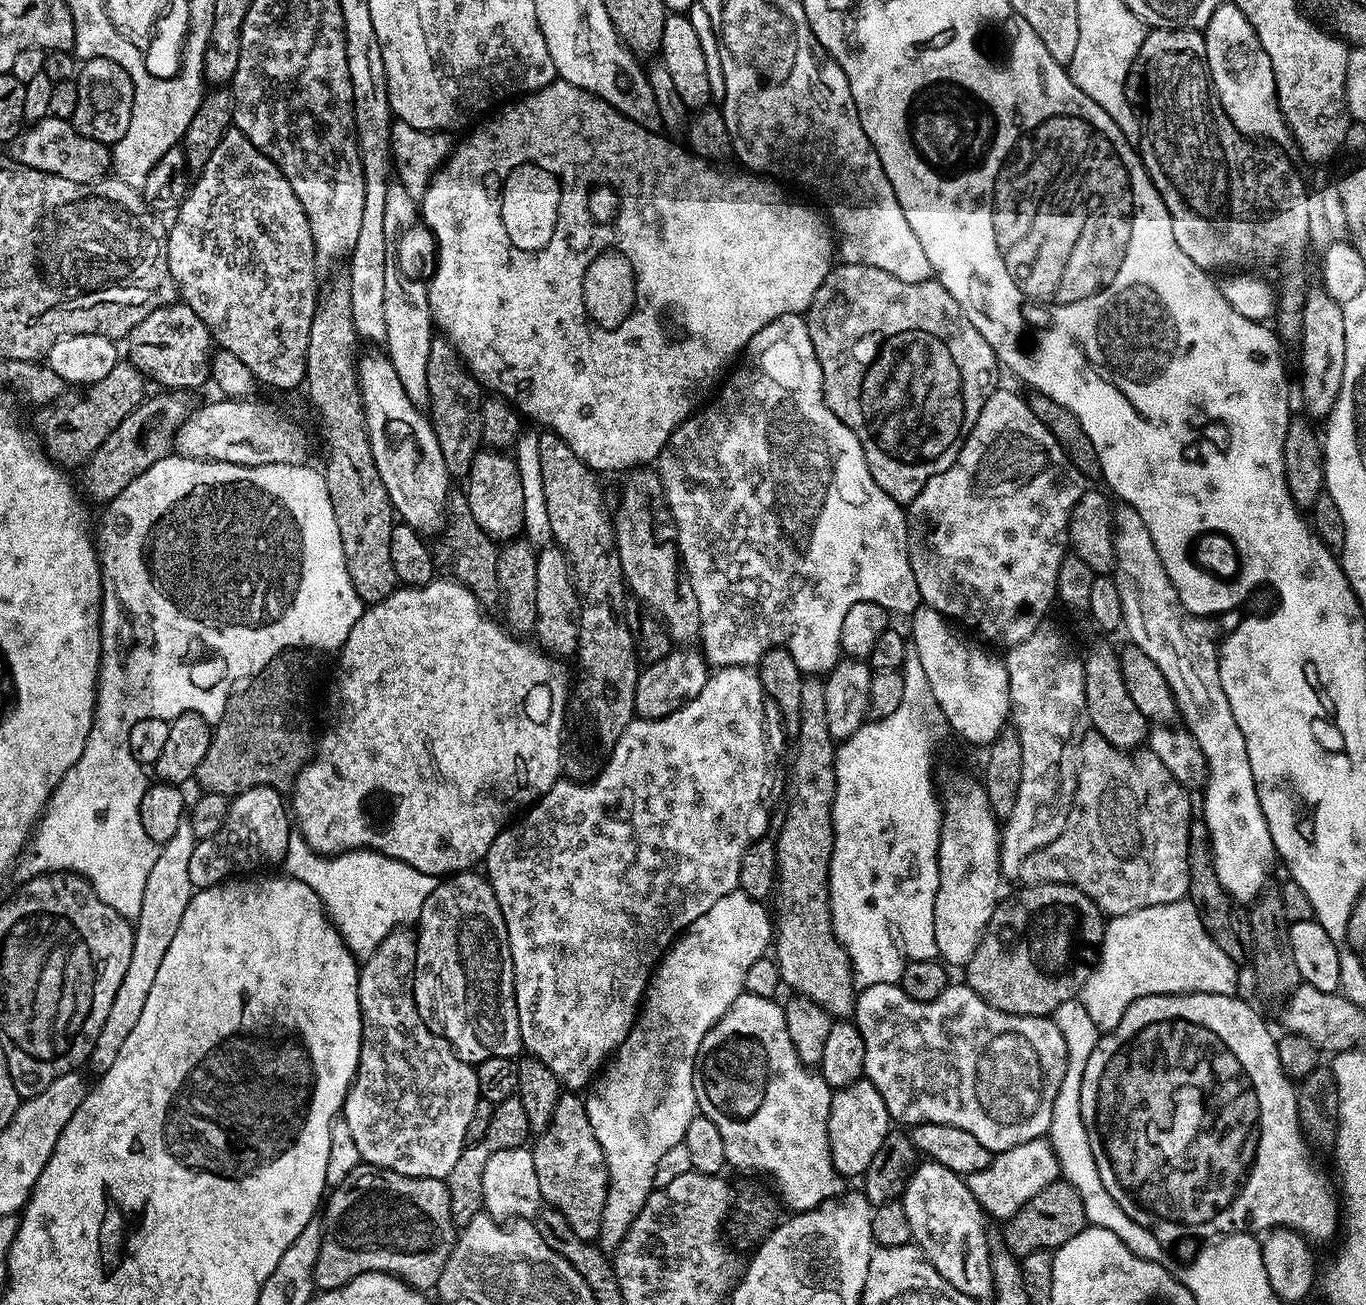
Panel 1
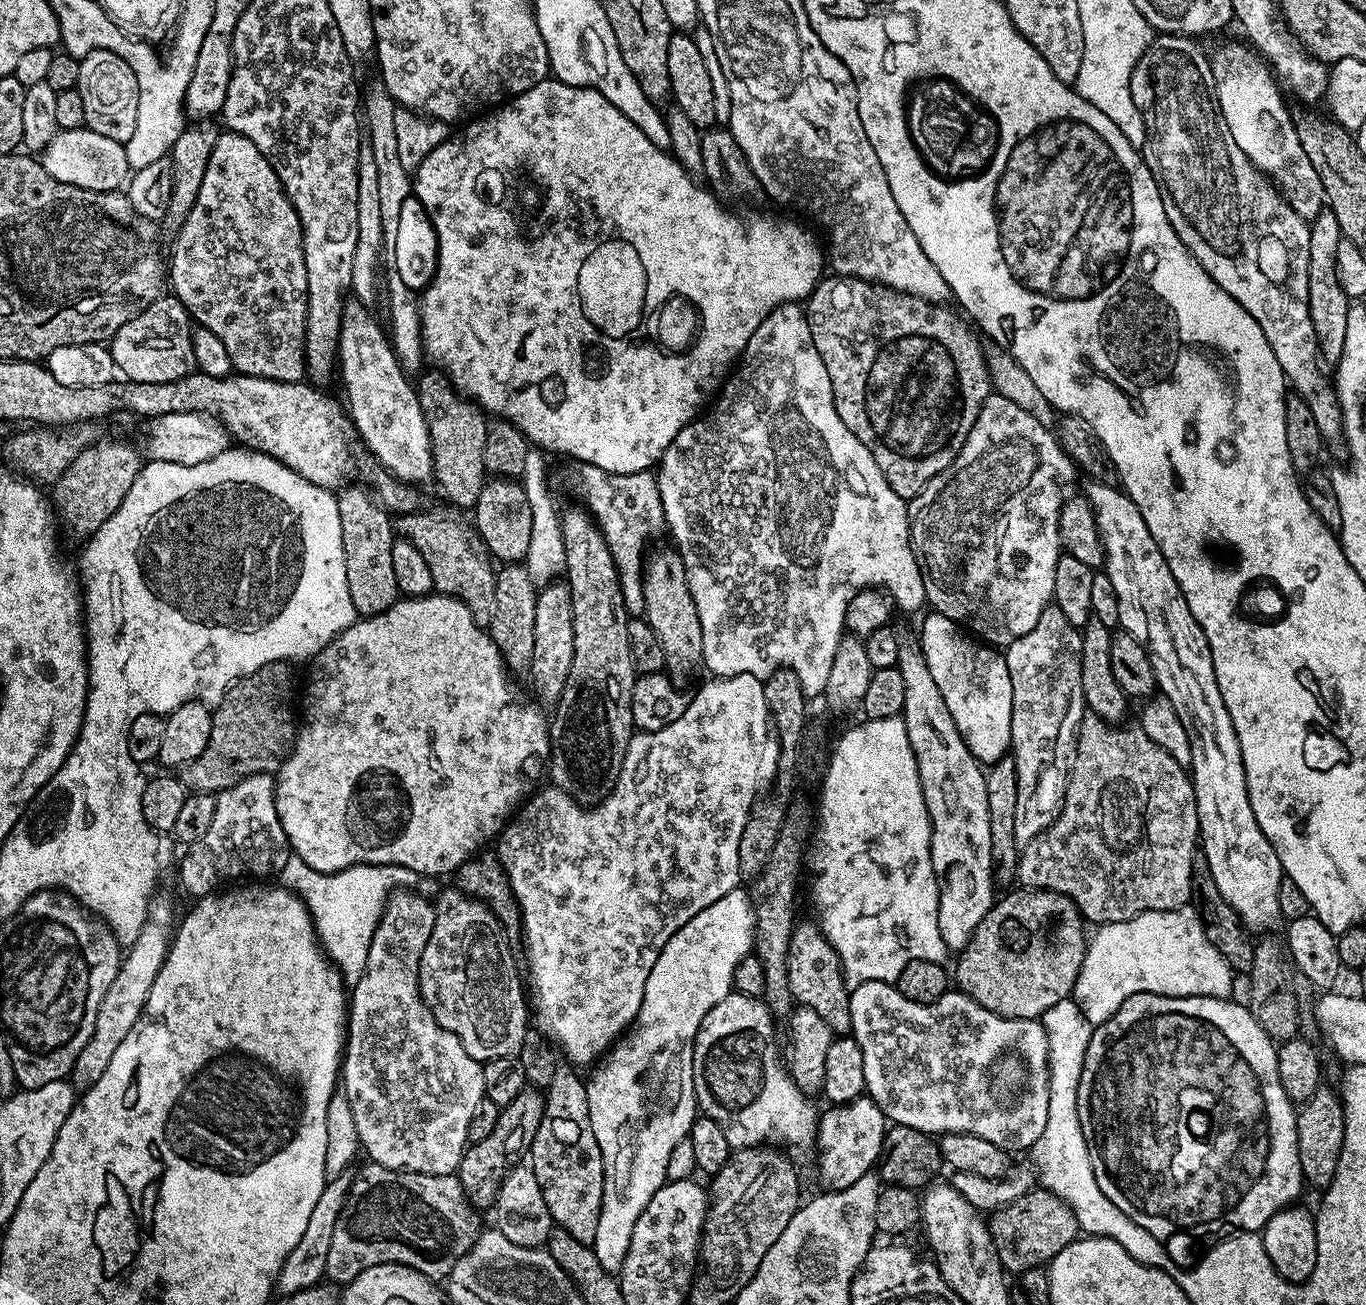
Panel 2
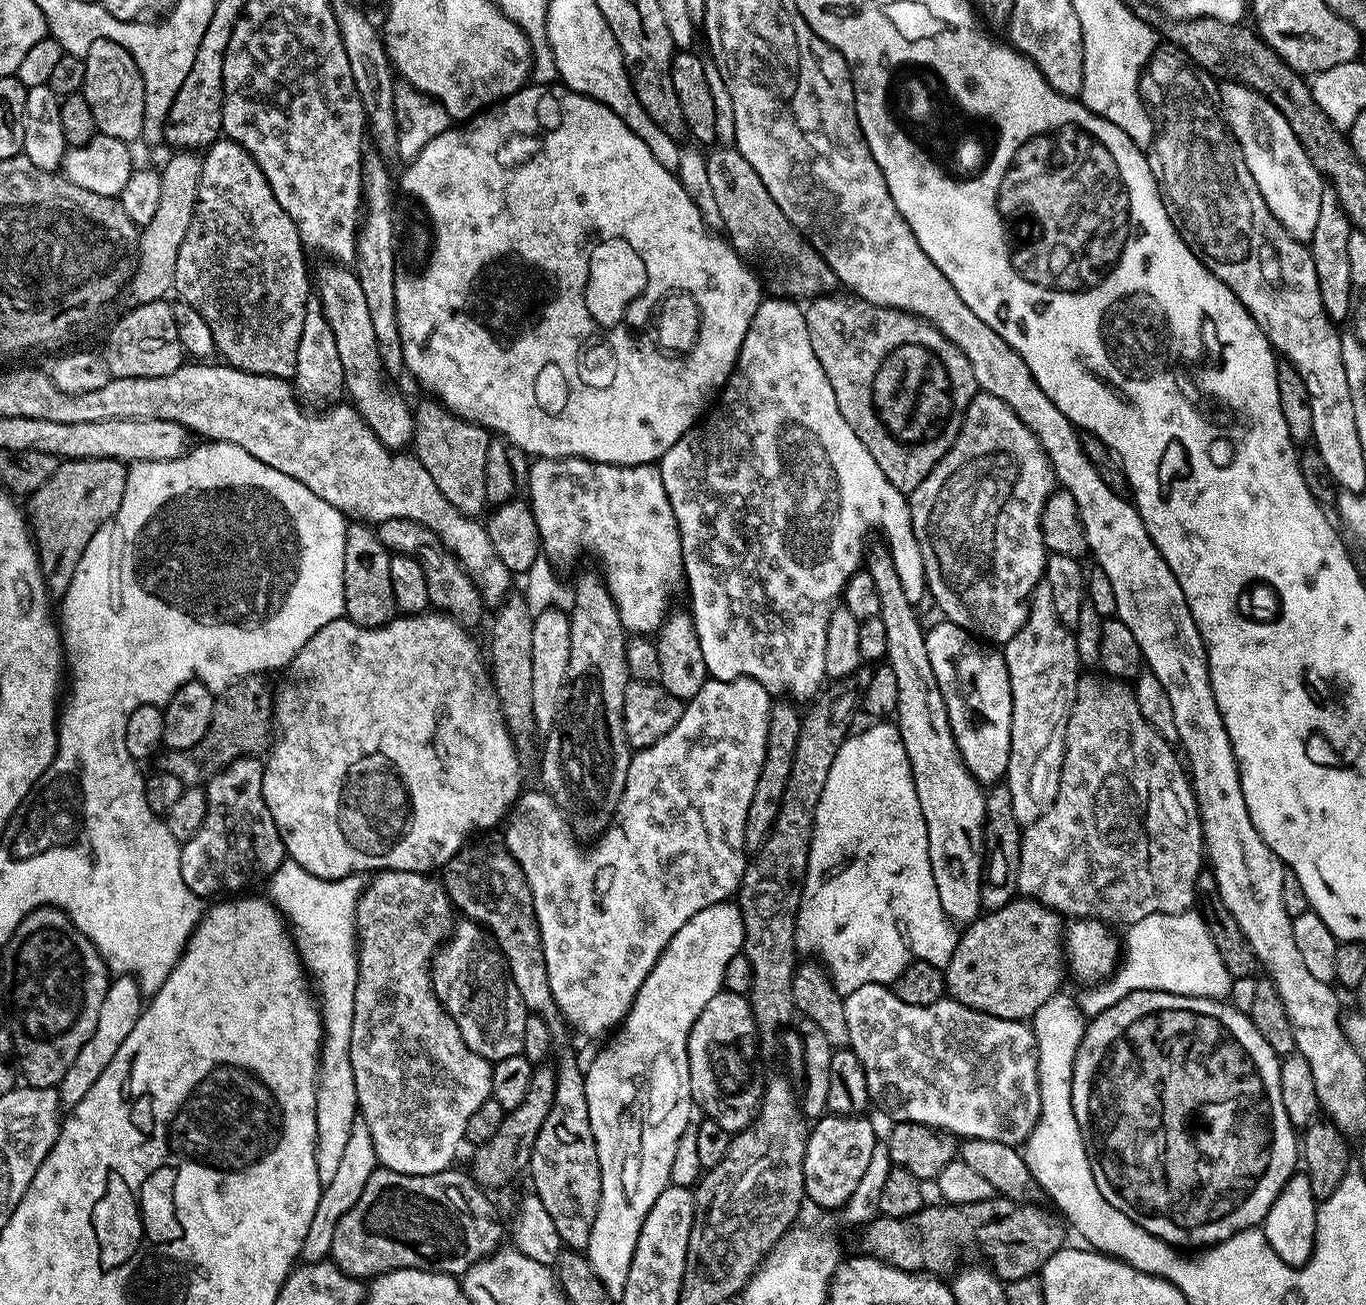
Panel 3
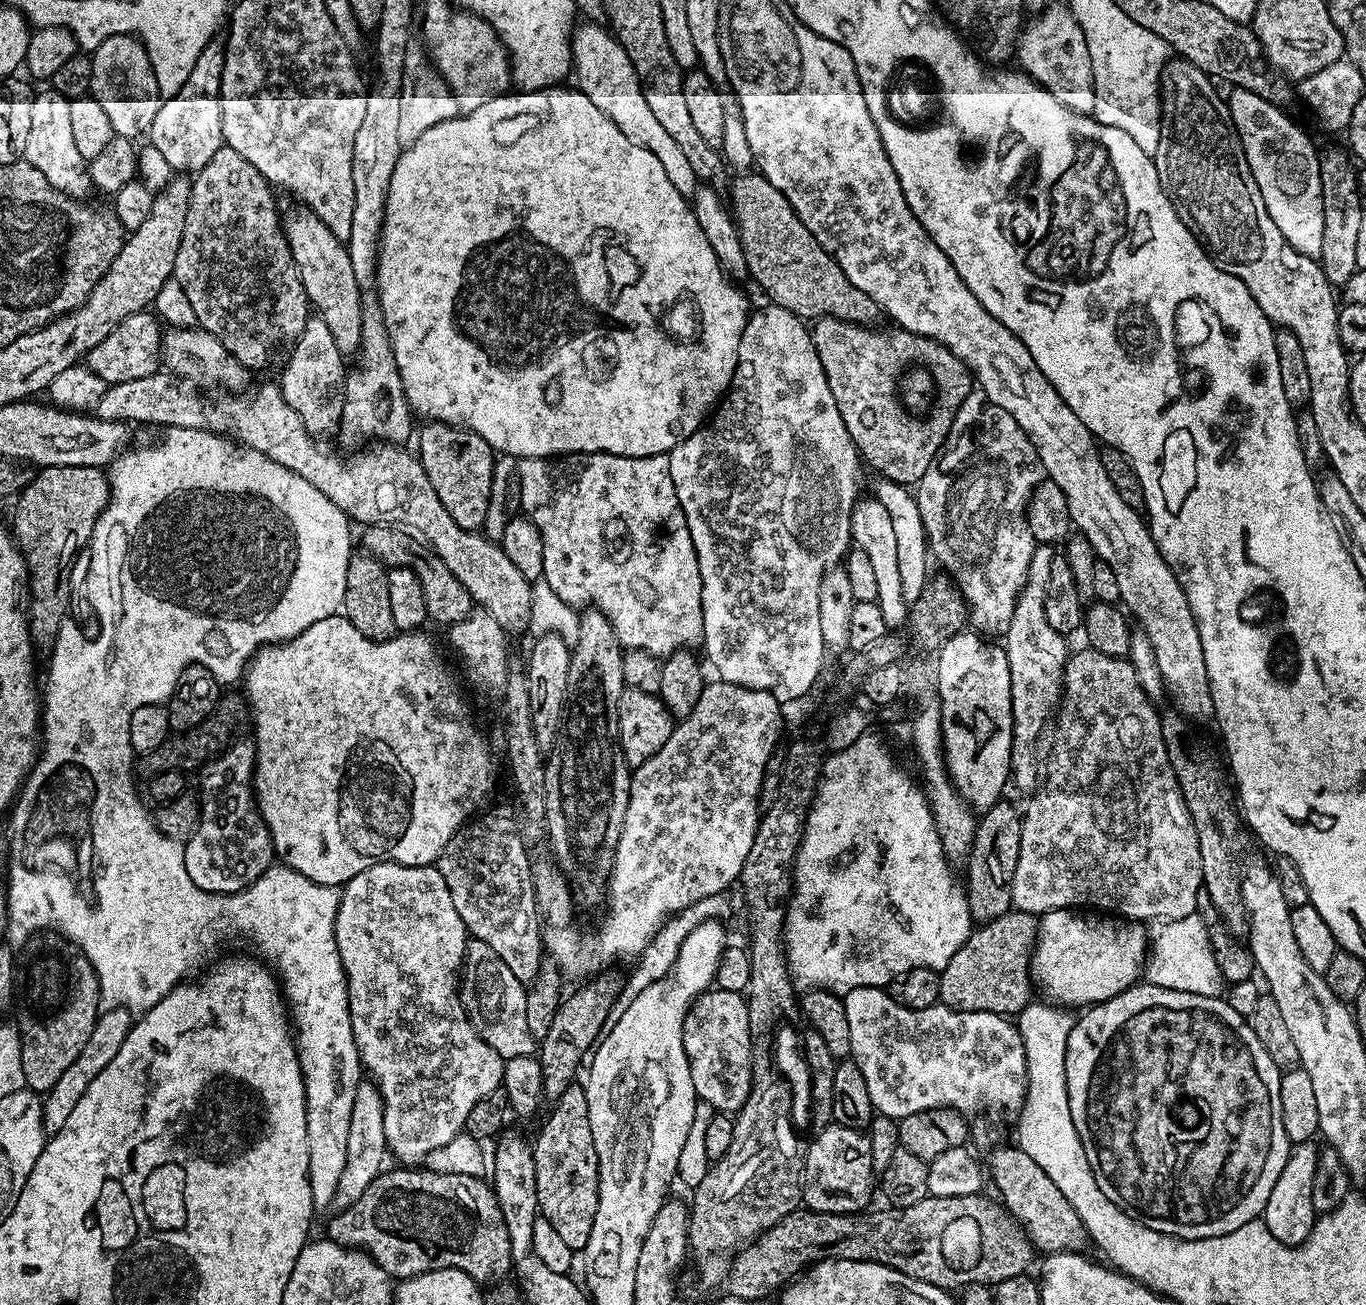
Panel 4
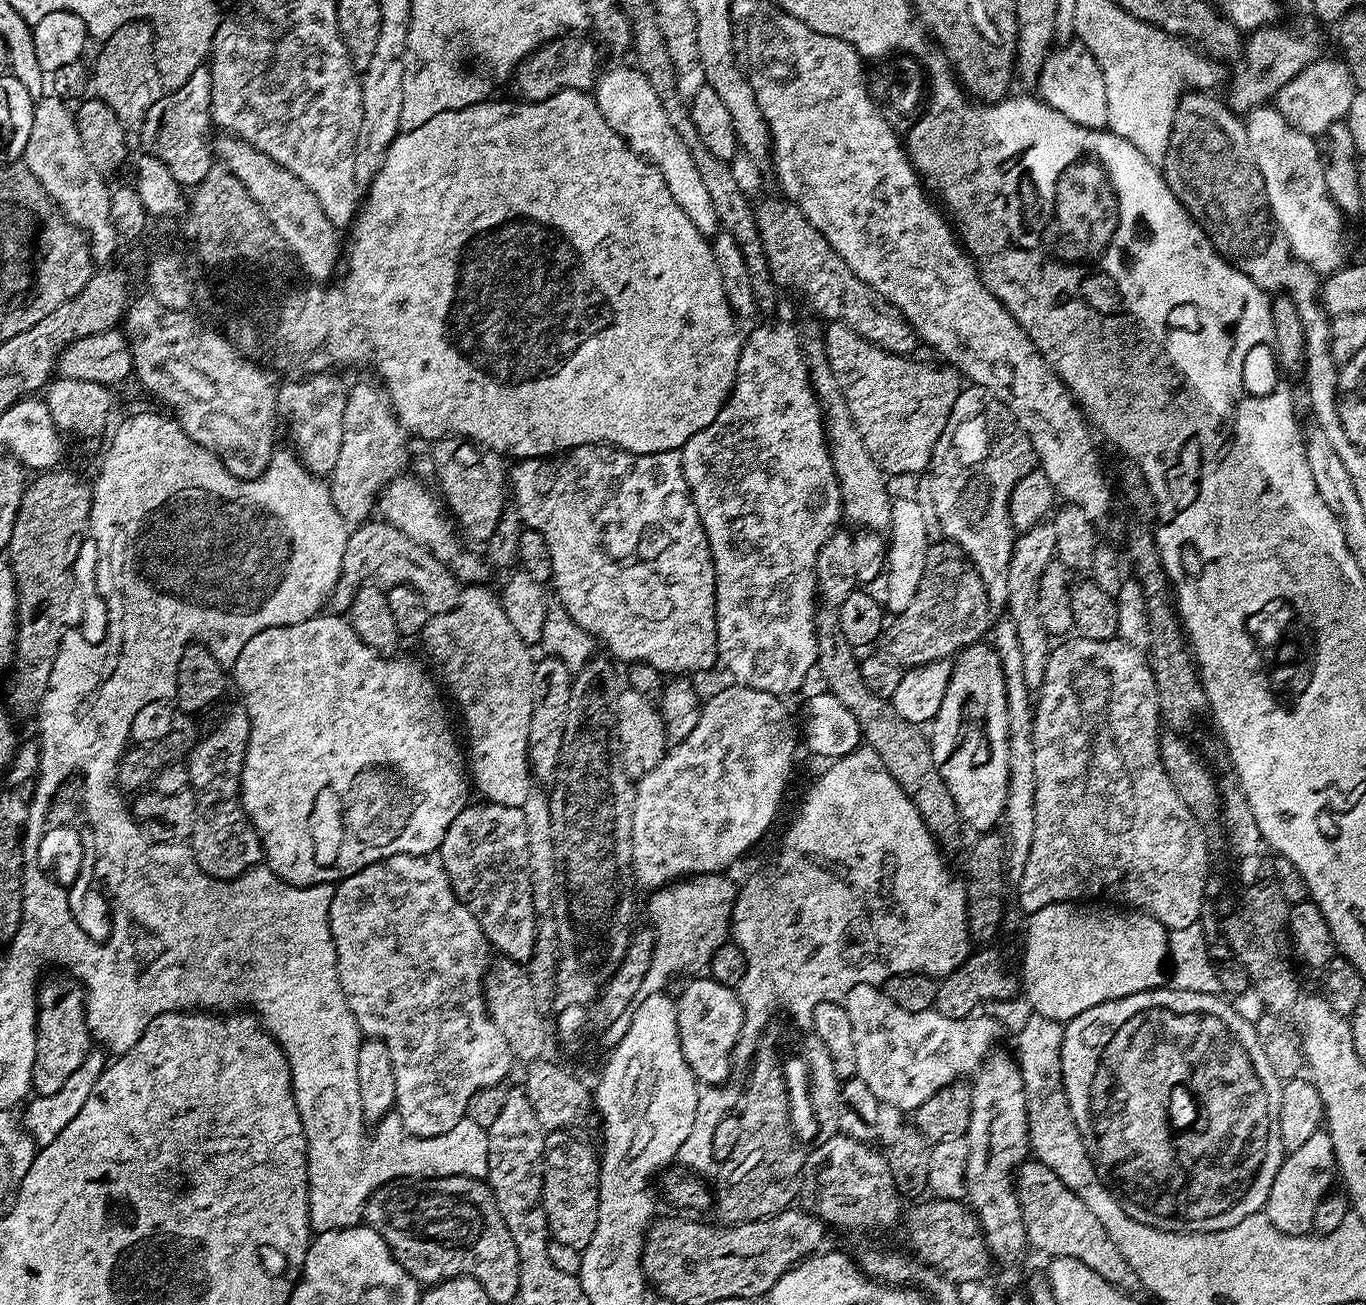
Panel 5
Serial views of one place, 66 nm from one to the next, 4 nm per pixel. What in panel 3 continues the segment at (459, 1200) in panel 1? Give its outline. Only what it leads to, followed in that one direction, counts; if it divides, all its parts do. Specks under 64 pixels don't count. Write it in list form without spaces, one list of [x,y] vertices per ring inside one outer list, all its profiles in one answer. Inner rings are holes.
[[[553,1063],[535,1065],[525,1092],[525,1100],[518,1108],[502,1116],[504,1118],[496,1132],[475,1152],[470,1175],[483,1189],[504,1188],[520,1170],[522,1172],[527,1169],[534,1142],[537,1141],[538,1133],[554,1102],[556,1074],[557,1069]]]

